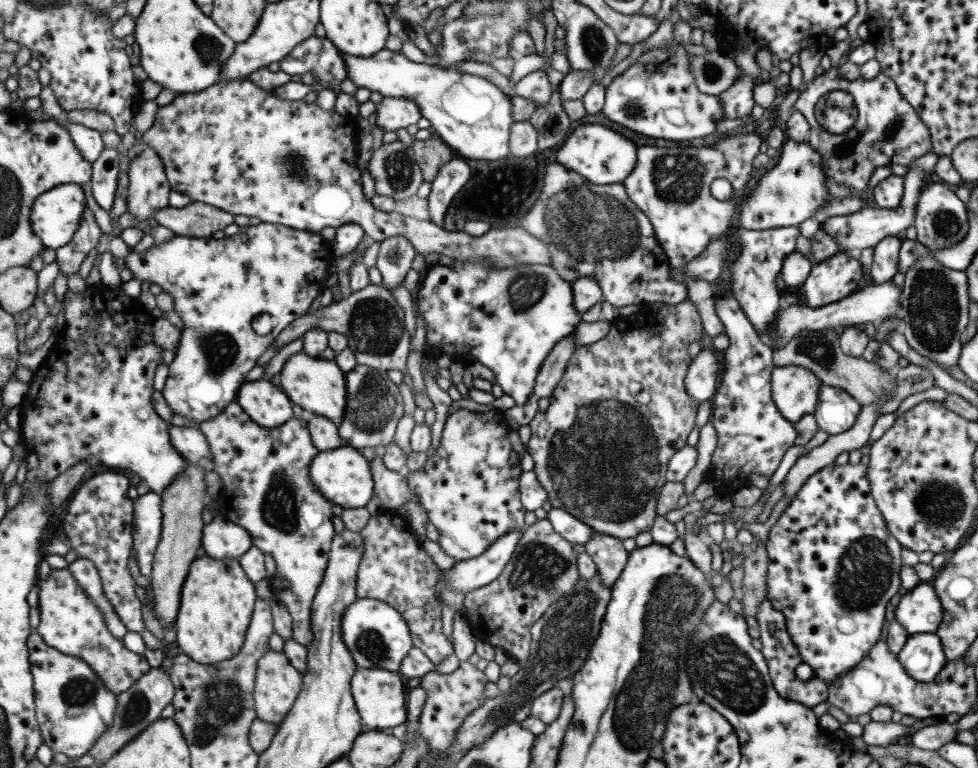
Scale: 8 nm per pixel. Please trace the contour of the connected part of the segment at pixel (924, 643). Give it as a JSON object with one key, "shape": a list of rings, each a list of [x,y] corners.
{"shape":[[[935,633],[909,635],[902,650],[896,655],[905,674],[915,682],[935,680],[947,662],[944,656],[941,642]]]}

